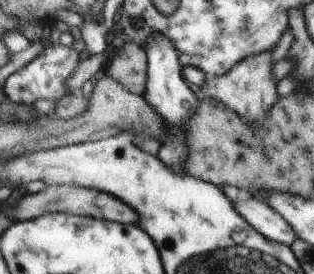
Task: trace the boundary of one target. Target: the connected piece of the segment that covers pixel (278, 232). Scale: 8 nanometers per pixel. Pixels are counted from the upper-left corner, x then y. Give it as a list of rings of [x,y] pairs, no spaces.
[[[241,195],[232,205],[254,230],[265,235],[267,239],[289,246],[297,238],[292,227],[260,198]]]

